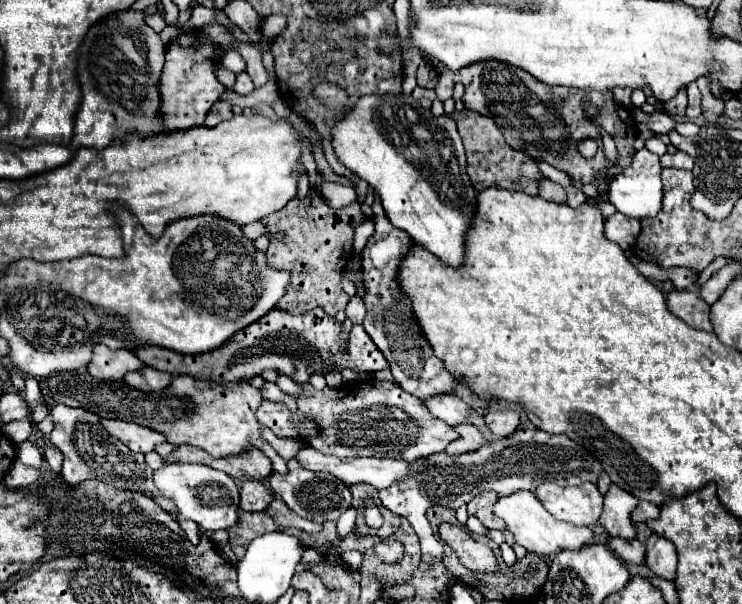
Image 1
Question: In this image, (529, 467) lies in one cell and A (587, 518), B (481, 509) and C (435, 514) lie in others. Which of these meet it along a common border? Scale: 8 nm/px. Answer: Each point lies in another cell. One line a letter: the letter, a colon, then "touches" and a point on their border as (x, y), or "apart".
A: touches (565, 485)
B: touches (484, 493)
C: touches (432, 507)

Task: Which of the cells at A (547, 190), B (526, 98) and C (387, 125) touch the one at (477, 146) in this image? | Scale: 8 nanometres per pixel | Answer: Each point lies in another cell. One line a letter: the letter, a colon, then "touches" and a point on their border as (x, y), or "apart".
A: touches (537, 183)
B: touches (502, 133)
C: touches (466, 163)

